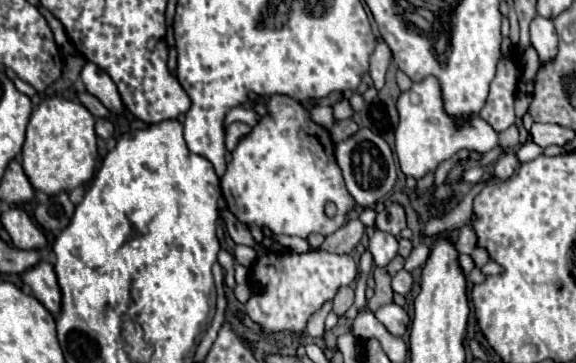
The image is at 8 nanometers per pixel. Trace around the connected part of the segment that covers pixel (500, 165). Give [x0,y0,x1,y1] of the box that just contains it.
[493,152,517,182]

